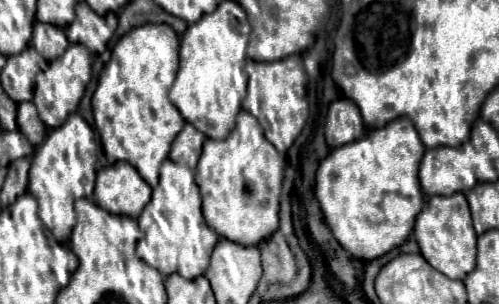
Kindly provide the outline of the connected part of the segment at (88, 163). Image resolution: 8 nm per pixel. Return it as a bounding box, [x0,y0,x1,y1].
[28,113,99,243]

